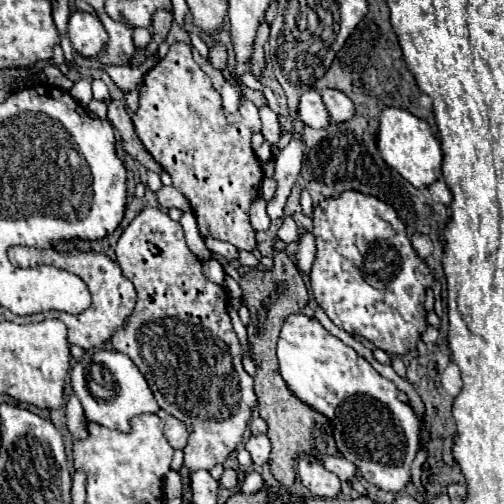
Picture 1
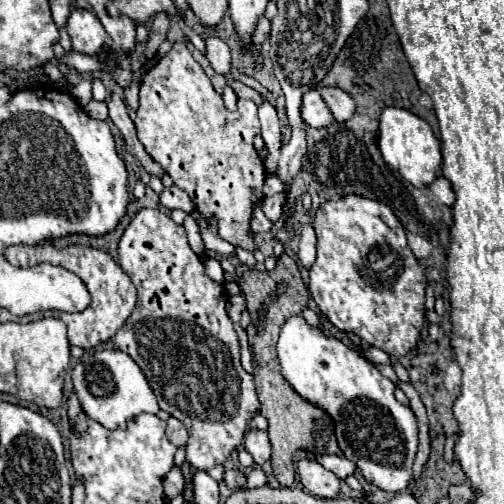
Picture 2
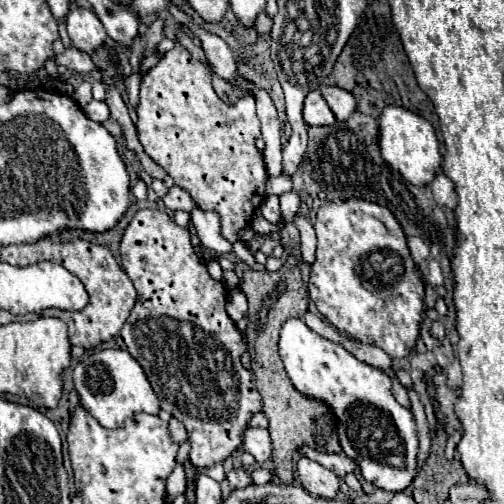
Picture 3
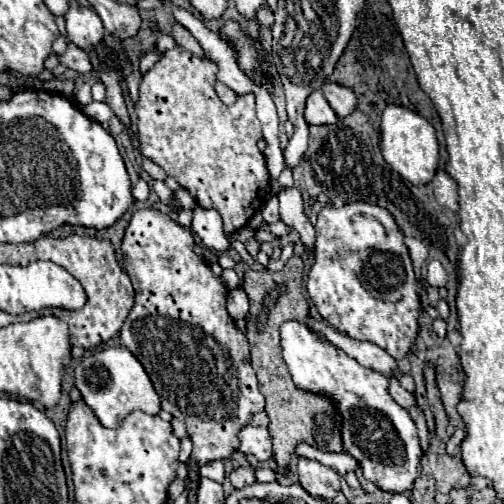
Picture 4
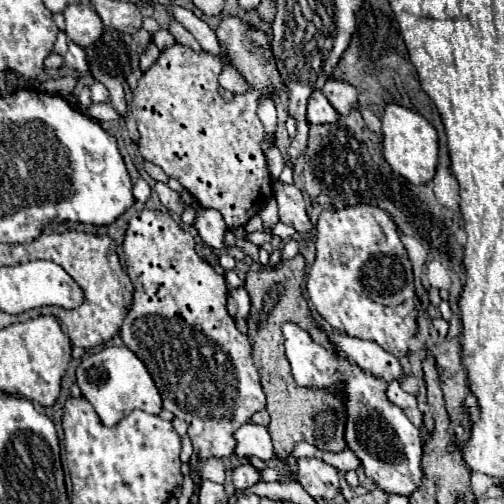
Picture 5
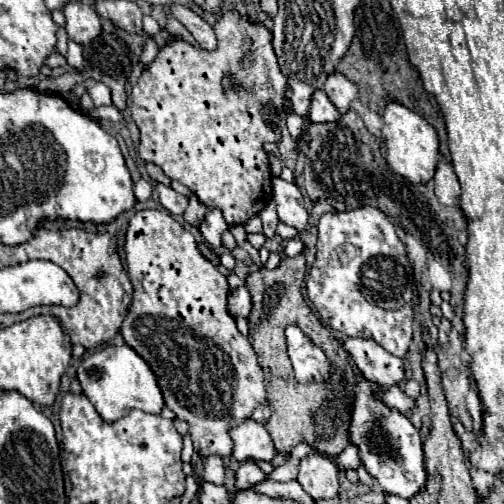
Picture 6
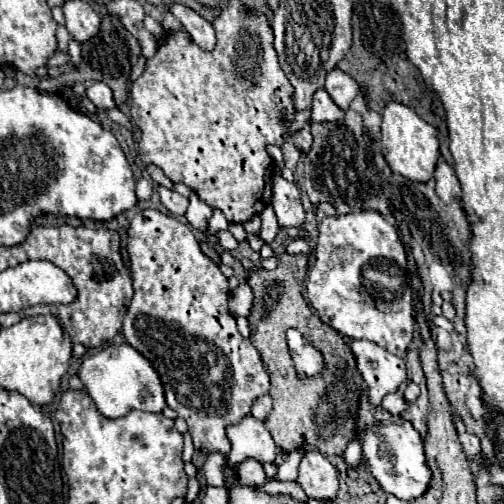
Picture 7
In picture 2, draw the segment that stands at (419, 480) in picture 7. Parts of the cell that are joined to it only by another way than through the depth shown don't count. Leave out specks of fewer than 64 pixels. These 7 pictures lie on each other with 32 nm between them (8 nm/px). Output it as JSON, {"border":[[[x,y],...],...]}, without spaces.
{"border":[[[290,316],[282,326],[278,340],[278,360],[282,366],[282,376],[296,390],[298,396],[310,404],[322,408],[334,420],[334,432],[340,450],[348,460],[352,460],[362,476],[386,490],[386,492],[404,492],[412,480],[412,462],[418,450],[418,424],[410,406],[400,404],[394,398],[394,382],[384,378],[366,358],[362,358],[354,348],[342,344],[340,340],[326,336],[320,328],[310,326],[302,316]]]}

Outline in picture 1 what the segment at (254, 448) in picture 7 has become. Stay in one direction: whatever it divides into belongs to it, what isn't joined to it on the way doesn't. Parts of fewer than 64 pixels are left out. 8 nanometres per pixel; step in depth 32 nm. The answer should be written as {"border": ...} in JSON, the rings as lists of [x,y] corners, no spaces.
{"border":[[[260,434],[260,436],[250,436],[248,442],[246,442],[246,450],[250,452],[250,458],[254,464],[262,466],[268,462],[270,458],[270,440],[266,434]]]}

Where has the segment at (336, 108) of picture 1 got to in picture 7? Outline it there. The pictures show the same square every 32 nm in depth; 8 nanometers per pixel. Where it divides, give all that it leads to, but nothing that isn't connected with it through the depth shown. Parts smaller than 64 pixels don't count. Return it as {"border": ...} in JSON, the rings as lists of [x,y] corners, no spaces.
{"border":[[[338,68],[336,70],[332,70],[332,72],[328,72],[328,76],[326,76],[326,92],[330,94],[330,98],[336,102],[336,106],[340,108],[340,110],[348,110],[348,106],[350,106],[350,102],[358,96],[358,92],[360,92],[360,88],[358,88],[358,84],[348,76],[348,74],[344,74],[344,72],[340,72]]]}

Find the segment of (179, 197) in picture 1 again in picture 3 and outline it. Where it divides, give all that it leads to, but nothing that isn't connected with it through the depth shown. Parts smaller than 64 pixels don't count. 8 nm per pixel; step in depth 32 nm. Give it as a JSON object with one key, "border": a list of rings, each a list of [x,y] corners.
{"border":[[[178,186],[168,188],[168,192],[166,192],[166,196],[162,198],[162,202],[164,202],[164,206],[170,208],[170,210],[186,210],[186,212],[192,212],[192,210],[196,208],[196,204],[194,204],[194,200],[190,198],[190,194],[184,192],[184,190],[178,188]]]}

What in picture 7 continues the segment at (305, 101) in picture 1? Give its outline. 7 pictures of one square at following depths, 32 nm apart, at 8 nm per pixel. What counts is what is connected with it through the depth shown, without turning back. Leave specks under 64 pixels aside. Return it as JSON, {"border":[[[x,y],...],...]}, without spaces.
{"border":[[[318,90],[314,100],[312,100],[312,122],[336,122],[342,120],[344,112],[340,112],[340,108],[336,108],[336,104],[332,102],[332,98],[328,96],[328,92]]]}

